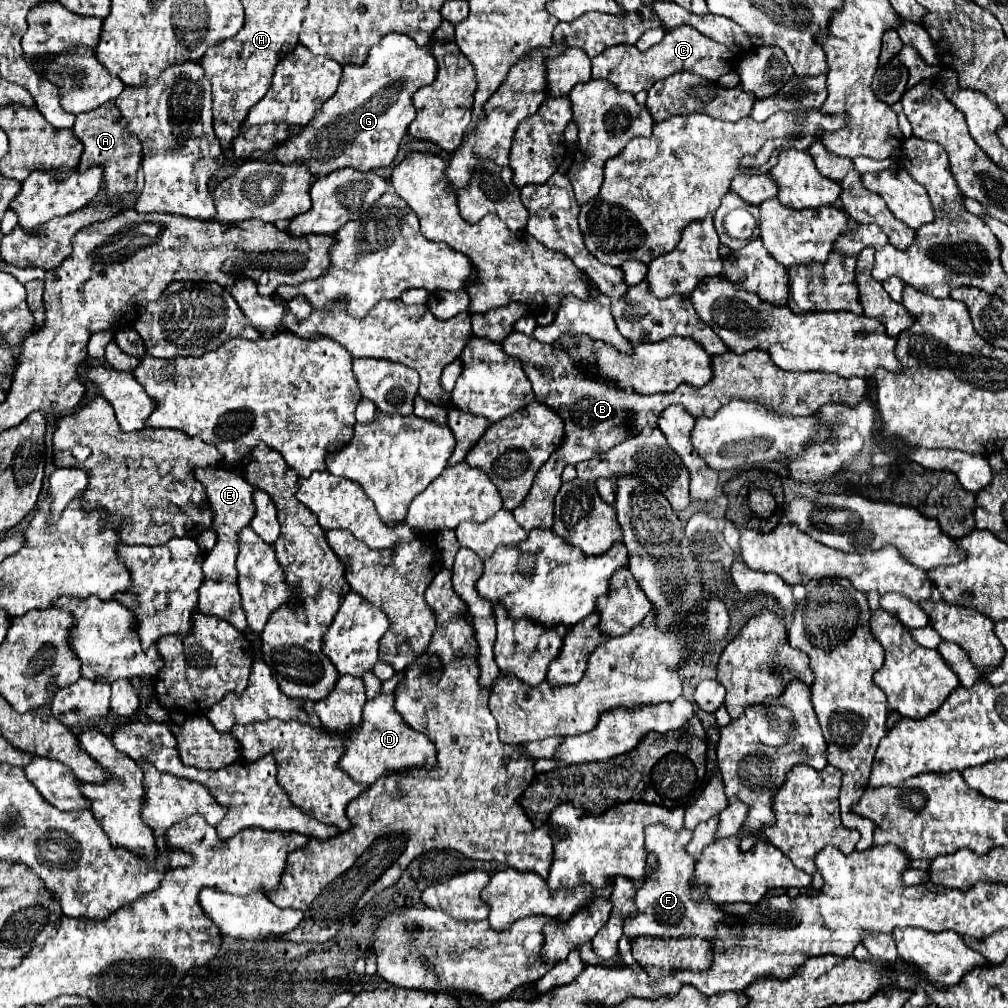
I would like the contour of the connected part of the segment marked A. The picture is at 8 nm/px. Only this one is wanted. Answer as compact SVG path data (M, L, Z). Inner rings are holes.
M107 101L105 105L97 107L95 111L77 115L73 133L85 147L77 169L81 173L85 173L89 167L101 165L105 195L109 201L117 201L119 197L125 197L127 193L135 191L135 183L137 183L135 177L137 177L137 169L141 167L141 141L133 133L129 133L127 121L119 113L119 109L113 101Z

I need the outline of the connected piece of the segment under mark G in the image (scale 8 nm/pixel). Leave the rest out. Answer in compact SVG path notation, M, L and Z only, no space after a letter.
M389 33L379 45L371 47L363 65L343 65L337 93L325 101L321 111L297 135L277 145L271 153L253 153L249 159L283 165L297 161L303 163L313 177L329 175L343 167L357 171L387 167L393 163L399 143L415 119L413 93L433 83L435 73L437 63L427 47L419 49L409 37Z

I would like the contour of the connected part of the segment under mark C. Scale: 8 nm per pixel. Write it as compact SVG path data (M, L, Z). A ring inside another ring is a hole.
M685 25L665 31L663 41L651 47L649 51L641 53L639 49L635 49L635 45L613 45L593 59L595 79L609 79L617 89L633 95L639 91L649 91L655 85L655 81L661 81L677 71L691 71L709 81L719 81L725 73L735 71L737 63L739 57L733 51L729 51L725 45Z

